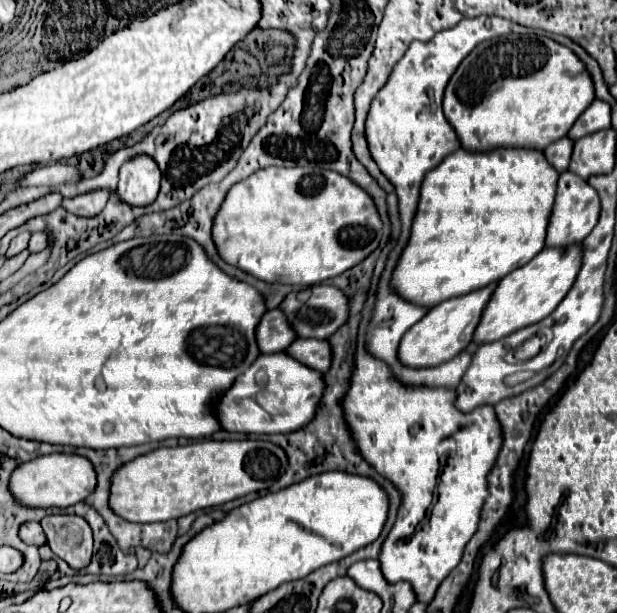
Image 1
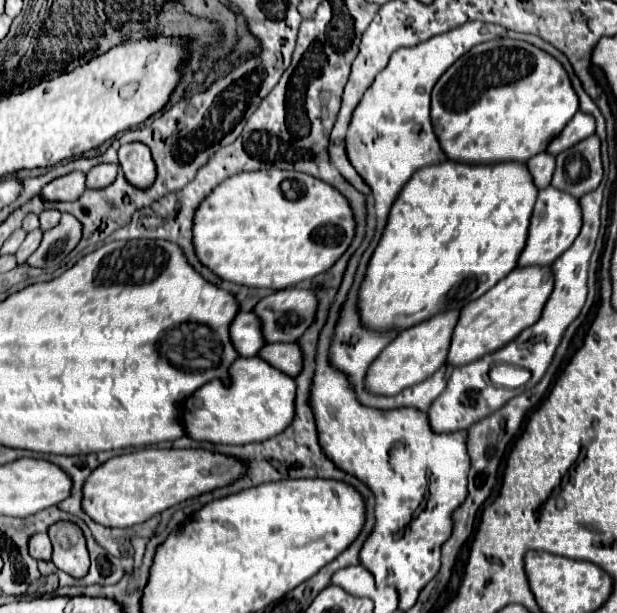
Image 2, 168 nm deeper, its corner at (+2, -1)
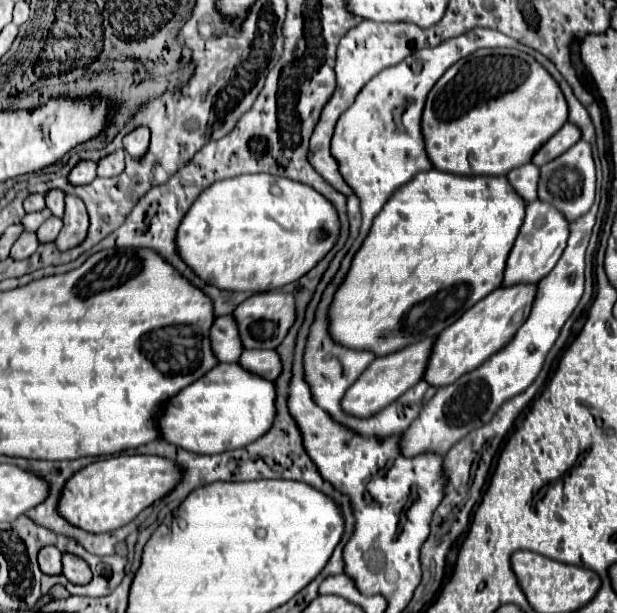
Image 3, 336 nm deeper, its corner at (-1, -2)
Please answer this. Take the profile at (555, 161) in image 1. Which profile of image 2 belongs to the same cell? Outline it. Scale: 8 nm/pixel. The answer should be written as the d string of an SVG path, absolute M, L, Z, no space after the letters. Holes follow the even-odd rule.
M540 152L538 156L530 158L526 164L528 164L528 170L534 178L534 184L538 188L546 188L550 186L550 176L554 176L554 160L556 156L554 154L548 154L548 152Z

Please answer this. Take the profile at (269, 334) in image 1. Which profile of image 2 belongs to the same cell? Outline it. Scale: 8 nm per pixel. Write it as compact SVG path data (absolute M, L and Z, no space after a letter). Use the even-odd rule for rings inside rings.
M240 312L230 326L230 336L240 356L258 356L266 344L262 340L262 322L254 312Z

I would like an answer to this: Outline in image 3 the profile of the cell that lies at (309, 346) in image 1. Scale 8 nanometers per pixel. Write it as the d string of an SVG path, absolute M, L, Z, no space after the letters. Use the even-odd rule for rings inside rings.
M243 351L239 365L251 369L259 377L269 377L269 381L275 381L281 373L281 359L277 351Z

